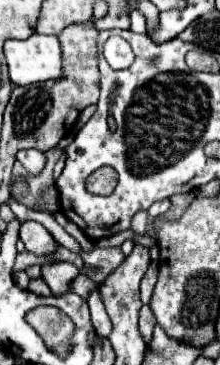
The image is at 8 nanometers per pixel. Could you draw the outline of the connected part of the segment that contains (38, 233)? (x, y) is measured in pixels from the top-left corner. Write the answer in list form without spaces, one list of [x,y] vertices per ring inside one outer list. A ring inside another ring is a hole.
[[[26,221],[21,225],[19,239],[24,242],[26,250],[36,256],[50,256],[58,248],[53,236],[36,221]]]

